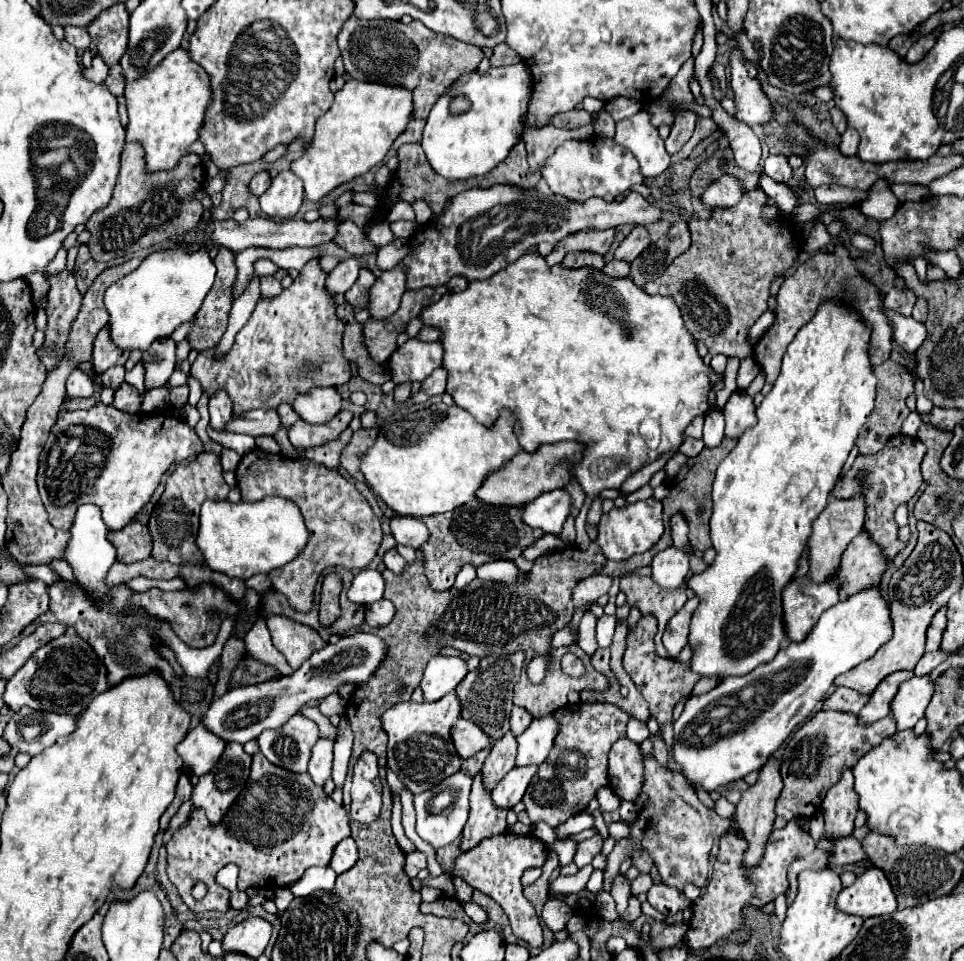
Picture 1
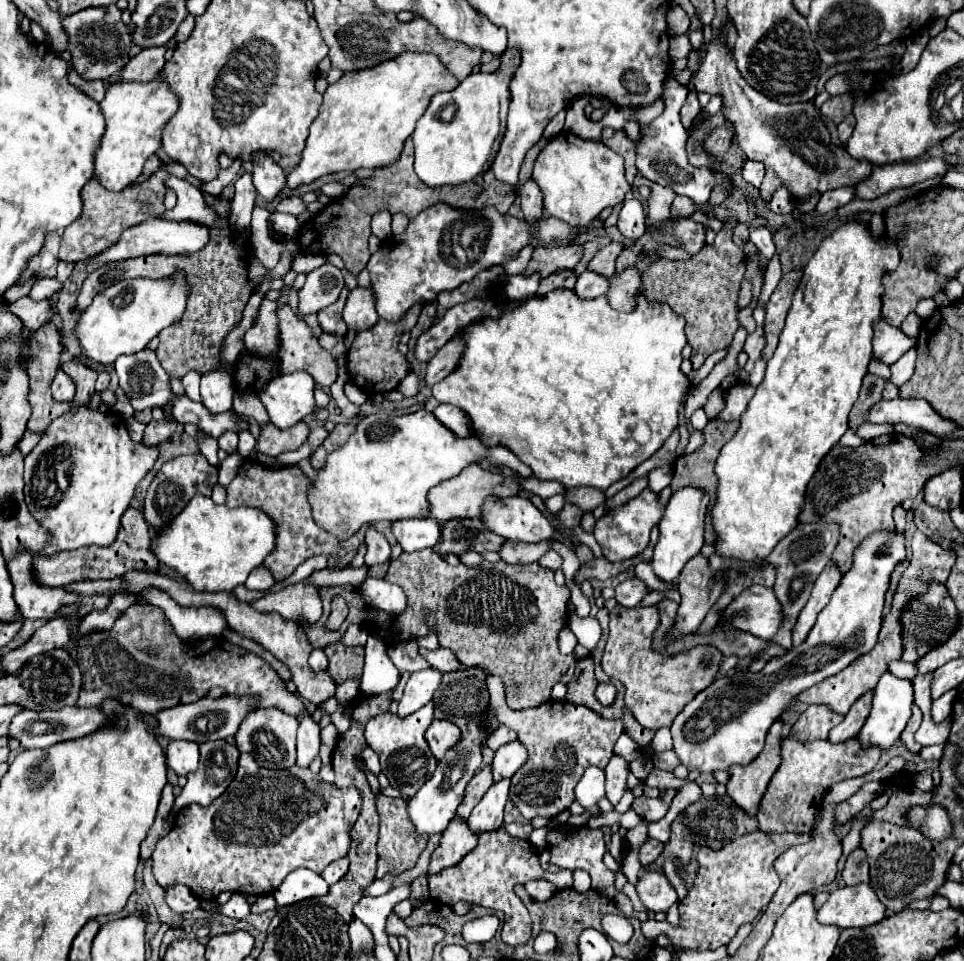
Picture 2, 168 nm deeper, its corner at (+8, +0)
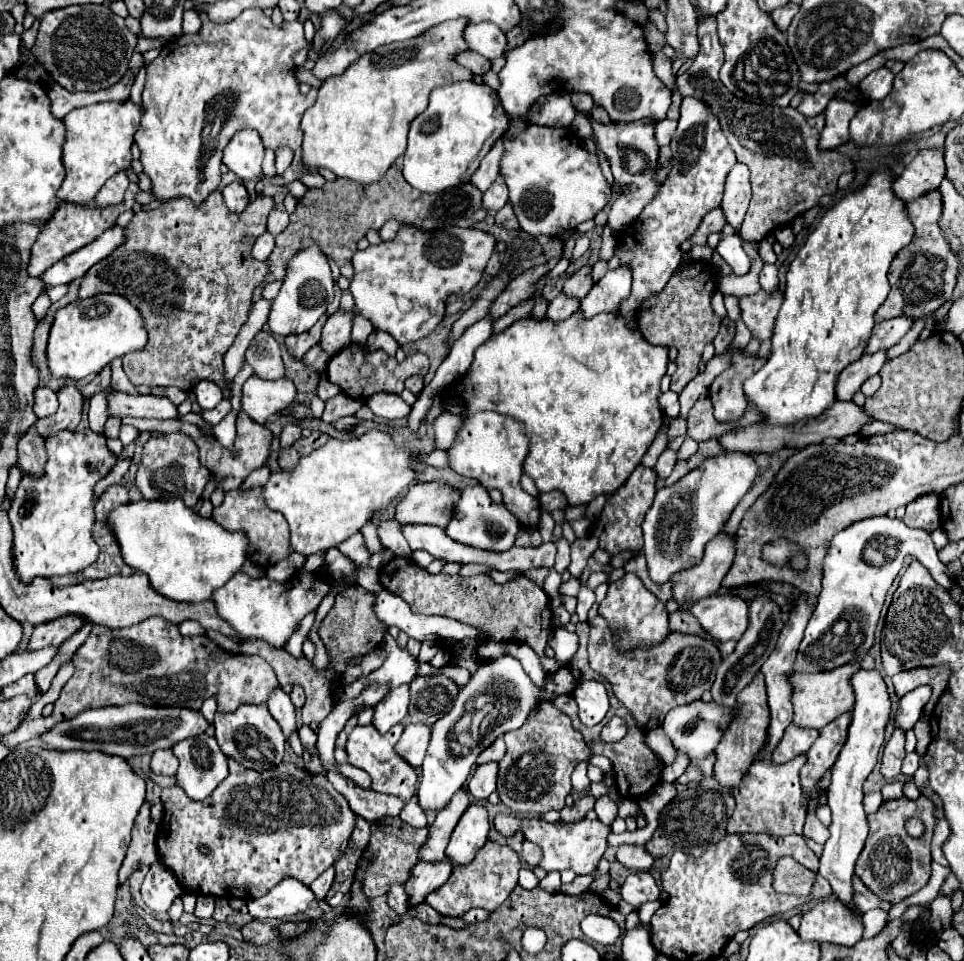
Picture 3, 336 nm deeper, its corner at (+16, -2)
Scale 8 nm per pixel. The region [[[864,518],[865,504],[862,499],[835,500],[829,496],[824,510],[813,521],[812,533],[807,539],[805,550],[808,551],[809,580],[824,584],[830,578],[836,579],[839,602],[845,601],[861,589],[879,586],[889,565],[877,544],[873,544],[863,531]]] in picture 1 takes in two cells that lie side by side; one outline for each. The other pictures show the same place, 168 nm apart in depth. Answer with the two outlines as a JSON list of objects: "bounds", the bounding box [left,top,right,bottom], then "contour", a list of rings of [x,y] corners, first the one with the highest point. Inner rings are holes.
[{"bounds":[806,496,865,584],"contour":[[[829,496],[827,505],[818,518],[813,521],[812,533],[807,539],[806,551],[808,551],[808,578],[816,584],[824,584],[825,581],[834,578],[834,574],[839,568],[842,554],[849,543],[856,538],[863,530],[865,518],[865,504],[862,499],[835,500]]]},{"bounds":[834,530,889,602],"contour":[[[861,530],[846,547],[834,574],[839,602],[845,601],[861,589],[879,586],[887,565],[889,564],[877,544],[873,544],[865,531]]]}]

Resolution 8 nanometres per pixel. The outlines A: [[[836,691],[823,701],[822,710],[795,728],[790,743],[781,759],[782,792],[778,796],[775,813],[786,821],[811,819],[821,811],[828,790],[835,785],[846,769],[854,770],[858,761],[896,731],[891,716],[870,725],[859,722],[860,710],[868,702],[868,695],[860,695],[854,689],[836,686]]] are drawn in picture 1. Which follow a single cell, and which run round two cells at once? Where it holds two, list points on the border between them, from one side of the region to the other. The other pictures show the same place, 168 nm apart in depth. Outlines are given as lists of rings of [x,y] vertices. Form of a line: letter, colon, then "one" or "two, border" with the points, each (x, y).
A: two, border (822, 710), (830, 709), (849, 712), (856, 716)

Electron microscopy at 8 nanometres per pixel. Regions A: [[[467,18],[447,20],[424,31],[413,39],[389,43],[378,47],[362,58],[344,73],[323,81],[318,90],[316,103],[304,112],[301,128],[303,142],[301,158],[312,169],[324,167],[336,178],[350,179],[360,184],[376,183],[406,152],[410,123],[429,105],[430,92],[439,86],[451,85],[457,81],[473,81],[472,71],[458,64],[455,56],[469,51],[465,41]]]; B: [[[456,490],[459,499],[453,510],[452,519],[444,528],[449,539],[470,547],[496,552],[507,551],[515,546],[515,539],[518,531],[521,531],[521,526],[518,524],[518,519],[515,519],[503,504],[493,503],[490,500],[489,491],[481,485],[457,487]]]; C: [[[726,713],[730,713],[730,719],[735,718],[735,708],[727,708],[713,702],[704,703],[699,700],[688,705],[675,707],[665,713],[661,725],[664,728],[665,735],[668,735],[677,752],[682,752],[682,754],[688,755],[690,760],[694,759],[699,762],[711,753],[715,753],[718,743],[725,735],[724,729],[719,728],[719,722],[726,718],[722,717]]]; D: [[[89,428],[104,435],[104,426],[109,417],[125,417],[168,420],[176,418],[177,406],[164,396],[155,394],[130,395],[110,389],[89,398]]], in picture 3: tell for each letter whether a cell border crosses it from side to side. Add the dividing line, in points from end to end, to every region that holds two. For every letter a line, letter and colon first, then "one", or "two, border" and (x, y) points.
A: one
B: one
C: one
D: two, border (114, 392), (106, 399), (108, 417)

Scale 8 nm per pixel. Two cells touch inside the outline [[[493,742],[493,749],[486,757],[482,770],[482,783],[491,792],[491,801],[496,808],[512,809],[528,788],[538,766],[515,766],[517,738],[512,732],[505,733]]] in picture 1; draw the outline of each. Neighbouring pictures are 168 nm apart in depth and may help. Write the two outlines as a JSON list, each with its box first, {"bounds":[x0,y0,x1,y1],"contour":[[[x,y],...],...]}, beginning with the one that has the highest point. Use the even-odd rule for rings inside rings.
[{"bounds":[481,732,517,792],"contour":[[[507,732],[500,740],[492,742],[493,749],[486,757],[481,770],[482,783],[488,792],[492,792],[496,784],[514,769],[517,754],[517,738],[512,732]]]},{"bounds":[492,765,538,809],"contour":[[[536,765],[514,766],[514,769],[511,769],[492,790],[492,804],[496,808],[512,809],[519,801],[522,801],[530,780],[532,780],[532,776],[535,776],[537,769],[538,766]]]}]

